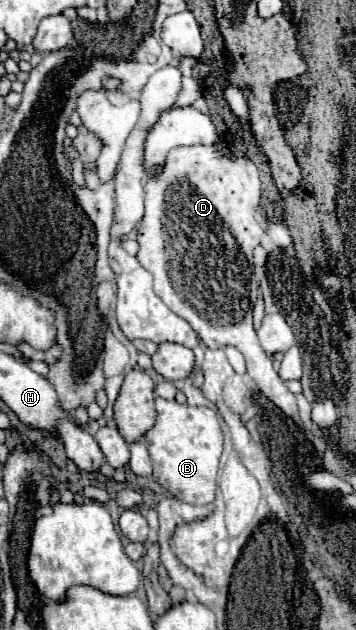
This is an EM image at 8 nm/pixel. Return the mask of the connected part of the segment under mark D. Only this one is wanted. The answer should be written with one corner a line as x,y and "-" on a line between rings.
189,146
171,150
161,172
149,178
145,184
147,198
145,216
137,234
137,260
155,276
155,292
161,296
161,300
177,316
185,318
191,324
203,346
239,348
247,360
249,376
255,380
257,388
287,416
297,416
295,396
287,390
283,380
273,370
273,364
259,346
257,334
253,330
253,306
259,296
259,282
253,276
253,248
265,234
257,214
261,192
259,188
259,170
249,158
219,158
213,146

